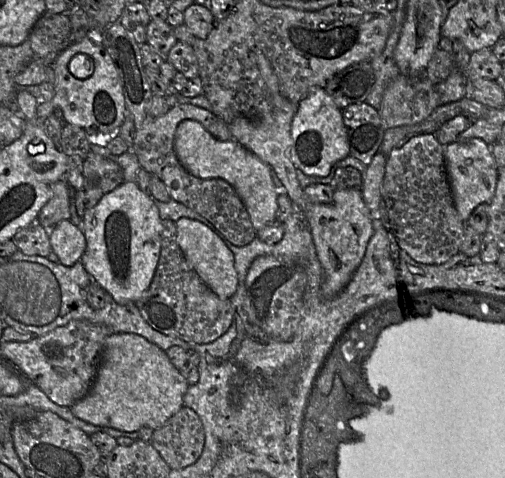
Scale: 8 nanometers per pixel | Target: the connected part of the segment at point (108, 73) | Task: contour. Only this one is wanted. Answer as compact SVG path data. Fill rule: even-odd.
M97 35L86 36L69 44L58 53L54 59L53 68L56 73L55 95L50 102L38 103L38 117L44 119L53 114L55 109L59 109L65 124L82 128L88 136L108 136L99 138L106 142L114 133L117 133L127 115L122 81L110 55ZM77 54L86 54L93 59L94 71L87 79L78 79L69 71L69 62Z

